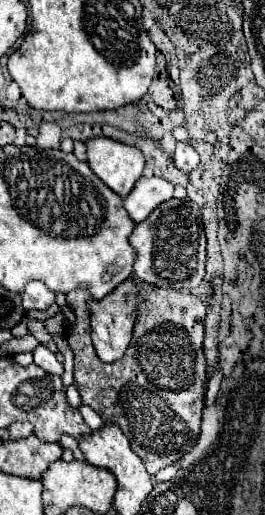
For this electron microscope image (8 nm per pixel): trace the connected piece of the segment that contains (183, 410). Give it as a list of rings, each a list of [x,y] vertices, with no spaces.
[[[144,286],[140,288],[140,298],[144,298],[140,308],[140,318],[134,326],[130,346],[126,348],[122,360],[106,364],[98,358],[92,340],[86,314],[86,302],[93,301],[86,290],[78,289],[76,294],[68,294],[68,304],[76,314],[76,324],[66,332],[66,340],[74,352],[74,384],[78,386],[80,398],[92,410],[96,410],[106,422],[116,422],[132,444],[132,450],[140,454],[146,470],[154,476],[160,468],[182,460],[182,456],[194,446],[200,434],[200,420],[204,408],[206,390],[206,360],[202,354],[204,340],[204,302],[188,292],[164,290]]]

